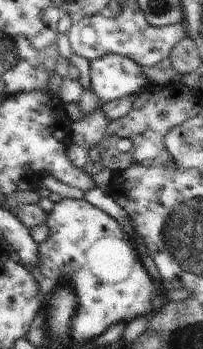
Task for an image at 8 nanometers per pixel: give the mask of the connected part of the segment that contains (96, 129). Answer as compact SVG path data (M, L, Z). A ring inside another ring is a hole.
M100 105L93 115L71 123L72 143L87 151L98 147L108 123L106 115L102 112L102 105Z

